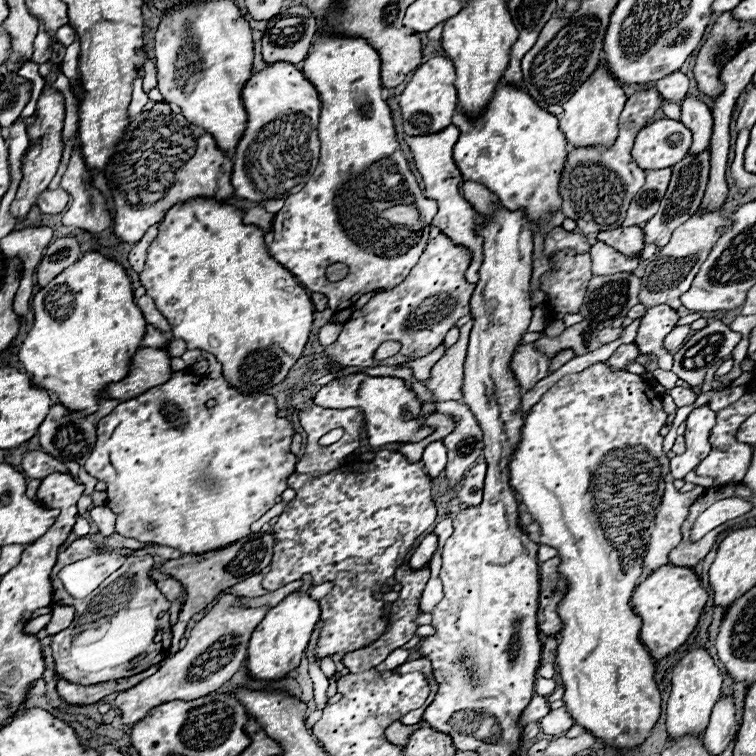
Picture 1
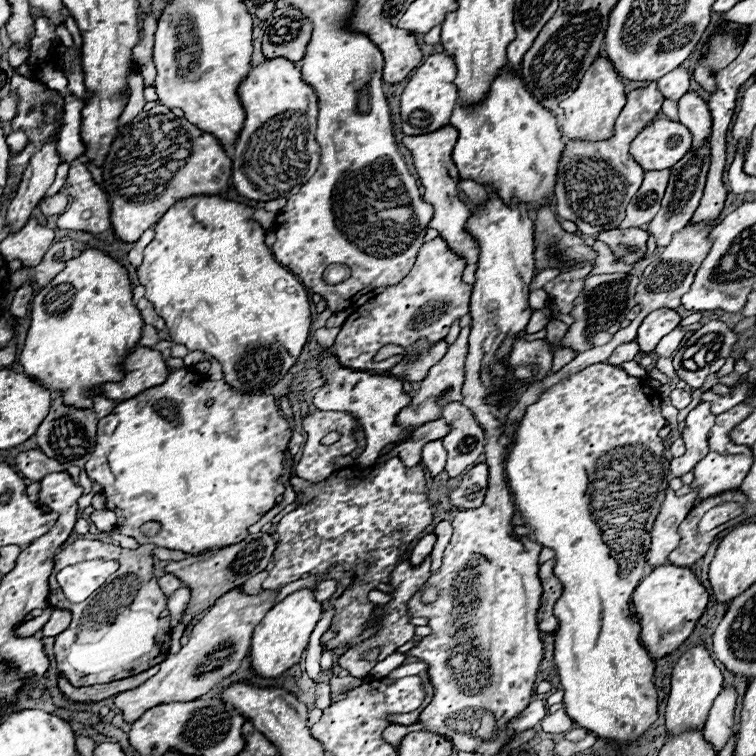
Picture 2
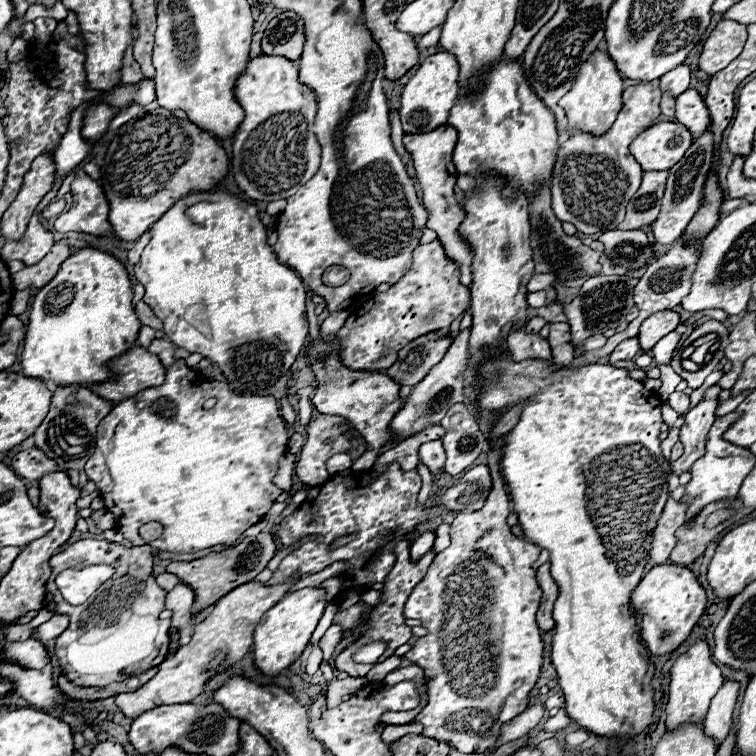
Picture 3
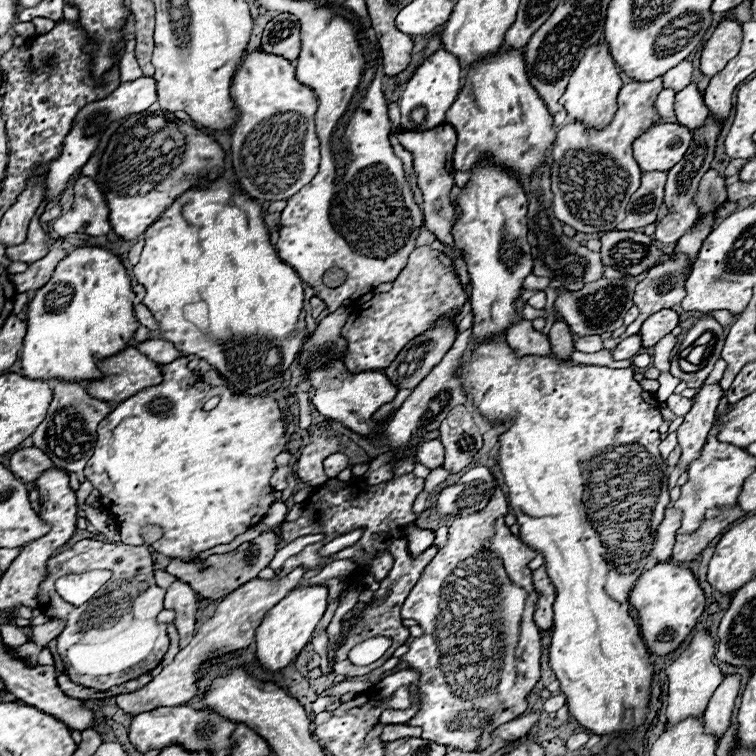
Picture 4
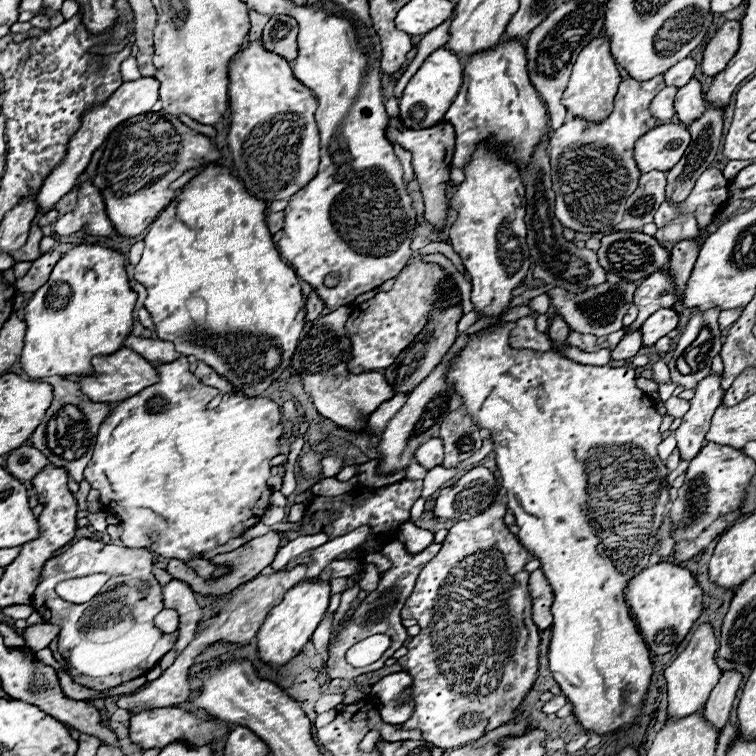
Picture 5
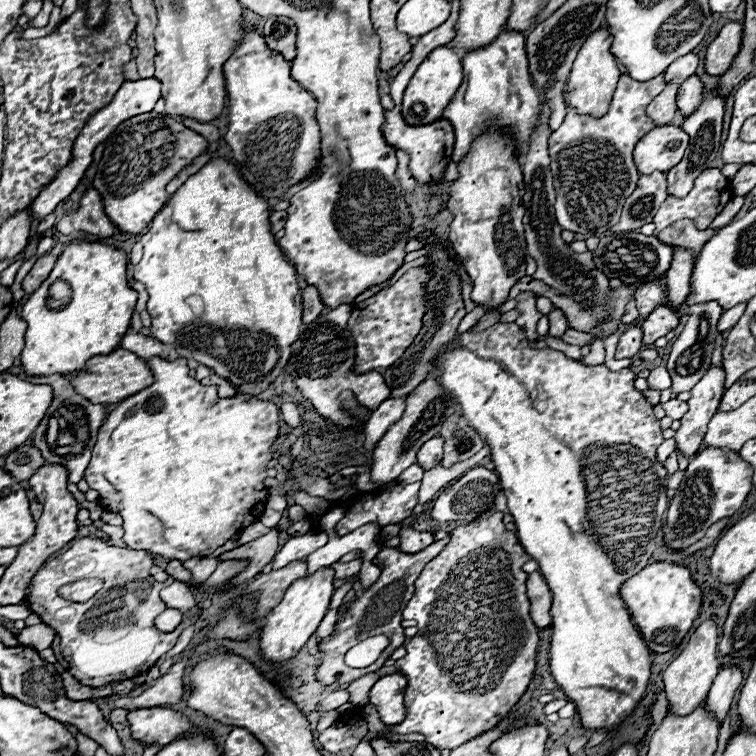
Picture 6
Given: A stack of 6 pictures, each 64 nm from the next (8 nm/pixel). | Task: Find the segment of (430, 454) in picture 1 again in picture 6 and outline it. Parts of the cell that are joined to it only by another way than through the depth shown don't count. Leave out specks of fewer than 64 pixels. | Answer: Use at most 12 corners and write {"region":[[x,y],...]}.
{"region":[[430,438],[418,452],[424,470],[434,468],[443,458],[444,439]]}

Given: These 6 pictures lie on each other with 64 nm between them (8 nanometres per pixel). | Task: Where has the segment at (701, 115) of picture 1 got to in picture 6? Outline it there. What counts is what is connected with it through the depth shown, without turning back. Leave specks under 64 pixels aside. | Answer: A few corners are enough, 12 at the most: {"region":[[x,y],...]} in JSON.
{"region":[[694,74],[680,84],[678,110],[682,116],[700,106],[704,86]]}

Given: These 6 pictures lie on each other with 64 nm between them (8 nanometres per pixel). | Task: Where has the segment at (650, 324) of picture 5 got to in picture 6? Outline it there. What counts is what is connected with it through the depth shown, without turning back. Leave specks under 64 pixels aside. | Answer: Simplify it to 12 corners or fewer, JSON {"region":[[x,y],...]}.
{"region":[[658,306],[642,324],[644,344],[678,326],[678,314]]}

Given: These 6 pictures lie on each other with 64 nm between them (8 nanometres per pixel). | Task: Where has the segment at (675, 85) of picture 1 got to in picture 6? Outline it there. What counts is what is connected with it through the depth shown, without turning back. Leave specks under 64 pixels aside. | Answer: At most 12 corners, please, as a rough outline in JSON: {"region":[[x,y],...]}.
{"region":[[694,52],[676,58],[664,72],[666,82],[684,82],[698,66]]}

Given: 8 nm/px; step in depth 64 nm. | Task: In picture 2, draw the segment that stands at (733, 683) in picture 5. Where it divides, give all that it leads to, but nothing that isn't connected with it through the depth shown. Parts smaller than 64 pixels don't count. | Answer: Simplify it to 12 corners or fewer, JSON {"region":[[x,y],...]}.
{"region":[[736,688],[714,700],[704,738],[724,748],[732,736]]}

